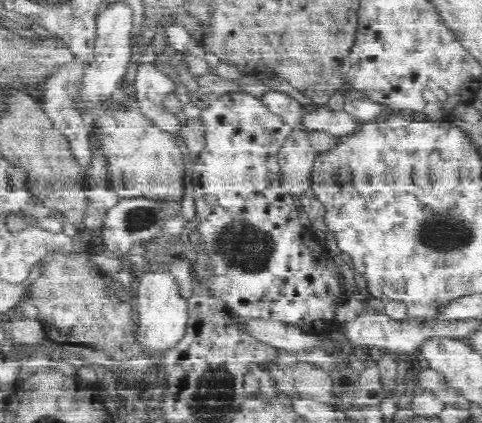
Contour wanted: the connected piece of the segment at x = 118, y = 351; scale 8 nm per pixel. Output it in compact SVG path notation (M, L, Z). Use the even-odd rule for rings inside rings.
M48 251L40 260L42 274L30 283L29 302L38 311L38 321L44 324L45 338L60 344L76 344L101 351L110 360L124 365L141 355L135 339L135 291L123 287L114 277L99 271L93 255L84 252Z

